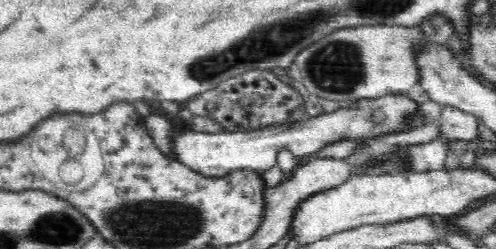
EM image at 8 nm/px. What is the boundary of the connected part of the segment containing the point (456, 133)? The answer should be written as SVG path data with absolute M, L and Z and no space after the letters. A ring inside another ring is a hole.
M443 105L441 116L436 124L441 130L441 136L448 140L475 141L478 139L478 119L461 109Z

